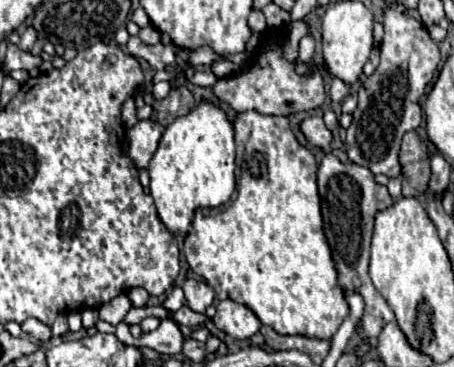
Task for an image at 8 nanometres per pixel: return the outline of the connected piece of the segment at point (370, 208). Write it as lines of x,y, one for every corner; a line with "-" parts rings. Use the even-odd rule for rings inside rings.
334,150
326,154
318,166
318,190
322,200
322,220
324,220
324,234
328,246
332,250
332,258
336,262
338,272
338,286
344,294
360,294
364,298
364,314
360,320
360,338
372,340
380,334
380,330
394,320
394,312
374,288
368,276
368,262
370,262
370,240
374,230
374,216
380,210
392,206
392,198
386,186
374,182
374,174
350,162
344,152

